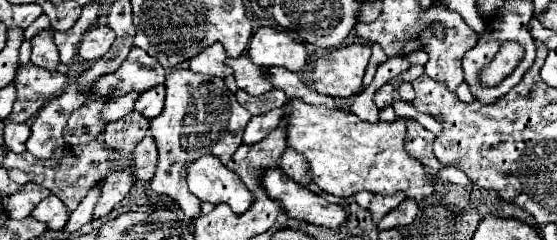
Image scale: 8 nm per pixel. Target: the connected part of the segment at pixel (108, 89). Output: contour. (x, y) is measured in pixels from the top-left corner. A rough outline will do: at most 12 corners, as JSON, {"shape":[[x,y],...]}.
{"shape":[[132,47],[90,91],[106,99],[164,83],[164,67]]}

